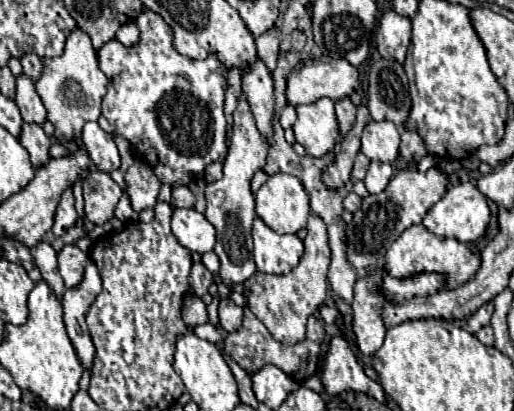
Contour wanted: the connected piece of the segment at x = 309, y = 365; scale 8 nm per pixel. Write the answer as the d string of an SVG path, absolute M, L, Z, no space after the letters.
M249 308L243 310L243 326L237 332L229 332L223 340L223 352L229 354L247 374L255 372L257 368L261 368L263 364L273 364L279 370L283 370L287 376L295 378L295 380L305 380L309 376L313 376L317 372L317 362L319 362L319 346L323 342L325 336L325 328L323 322L317 318L309 318L307 322L307 336L303 342L297 344L281 344L275 342L275 338L271 338L269 330L259 322L259 318L255 318L255 314L251 314Z

